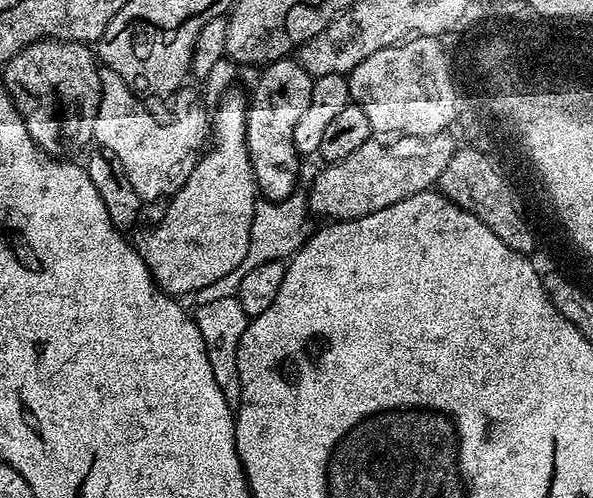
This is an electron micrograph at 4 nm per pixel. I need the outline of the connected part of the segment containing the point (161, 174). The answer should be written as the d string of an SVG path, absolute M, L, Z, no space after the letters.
M103 68L99 77L101 102L97 110L94 143L108 148L111 151L108 153L121 162L123 173L129 178L133 190L137 190L140 201L166 201L181 191L189 174L193 174L199 165L204 151L203 139L209 136L209 112L203 109L191 86L184 86L173 96L179 113L168 124L162 124L116 72Z

